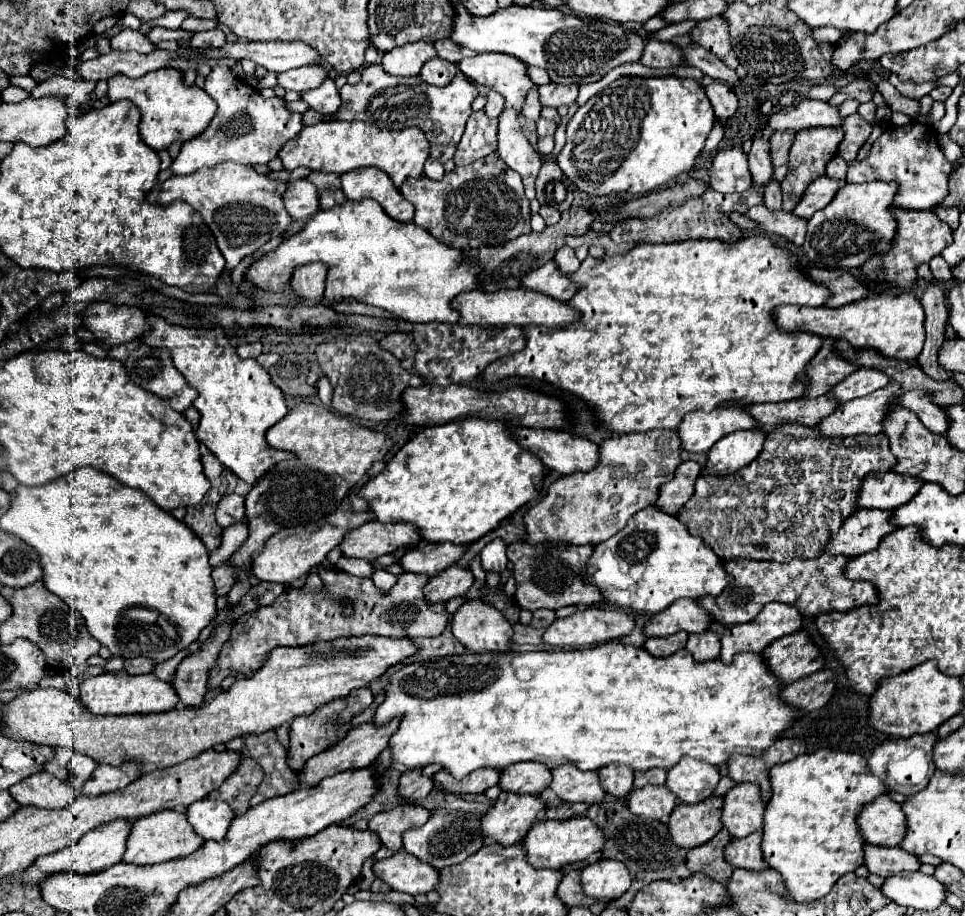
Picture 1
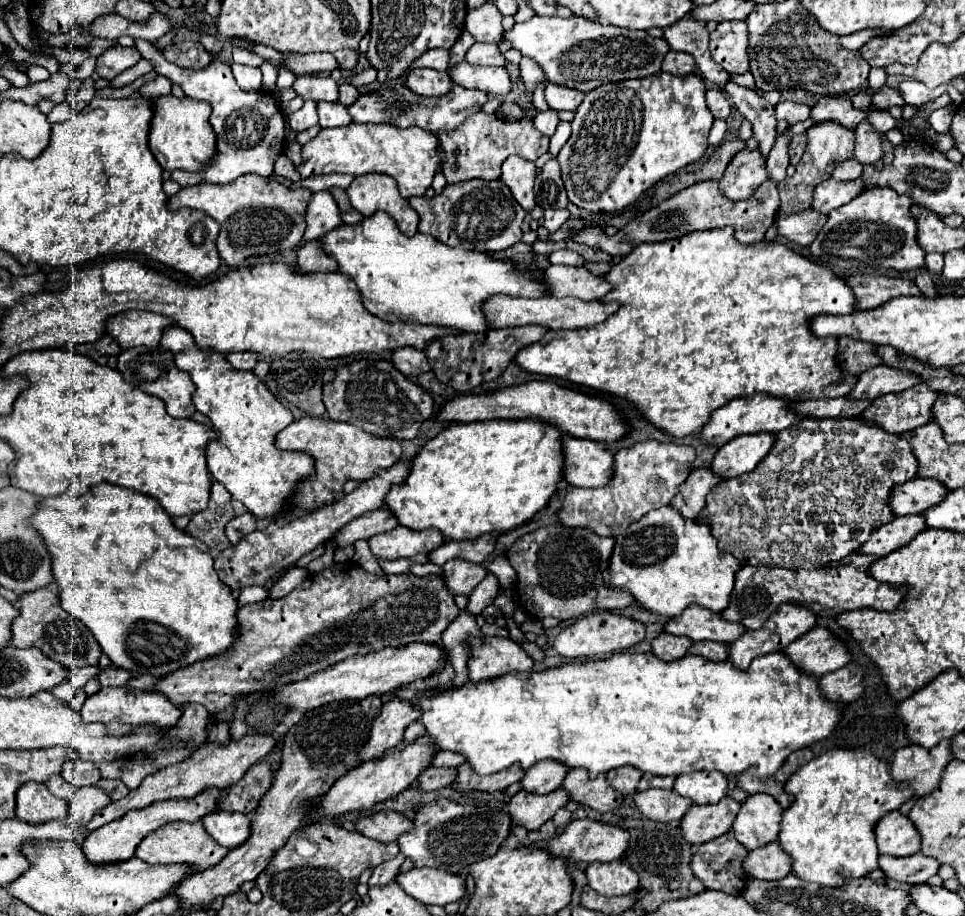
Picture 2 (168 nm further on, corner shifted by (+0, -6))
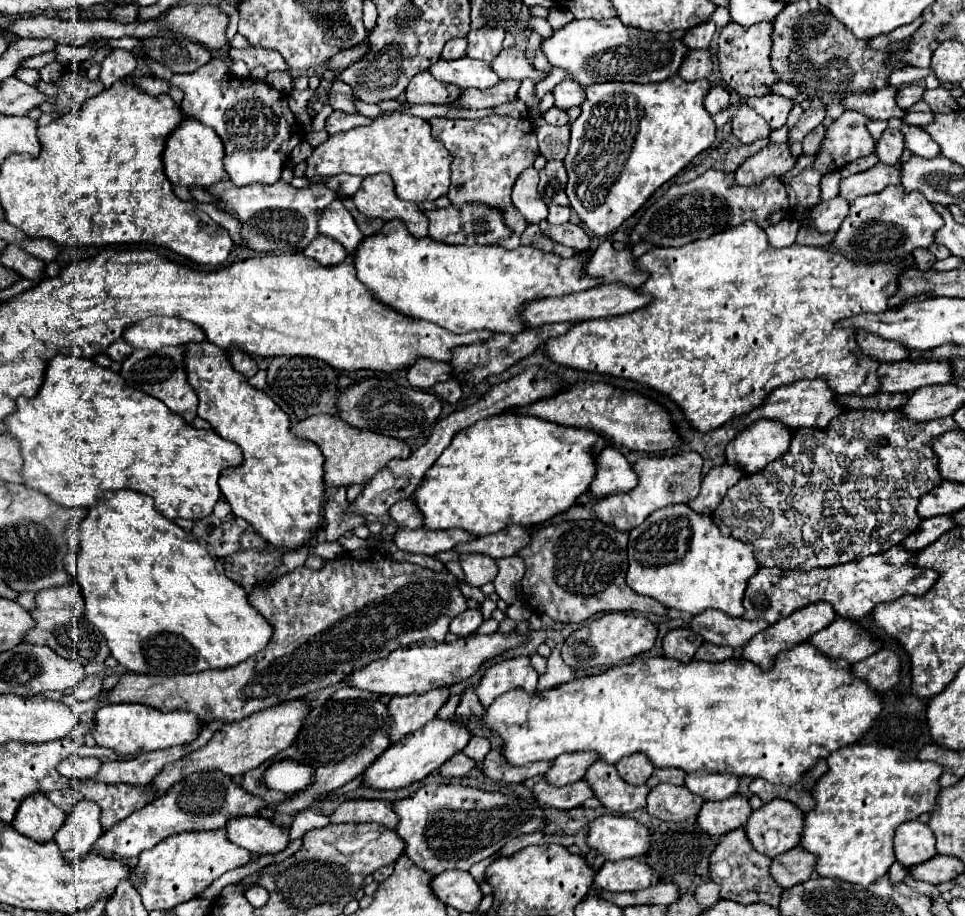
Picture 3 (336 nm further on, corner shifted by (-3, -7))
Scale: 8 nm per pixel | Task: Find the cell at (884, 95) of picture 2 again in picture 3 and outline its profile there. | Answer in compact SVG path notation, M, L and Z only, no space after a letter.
M910 84L910 86L904 86L898 90L898 96L896 96L896 104L904 110L908 110L912 104L916 104L918 100L922 100L922 94L924 94L924 86L918 86L918 84Z

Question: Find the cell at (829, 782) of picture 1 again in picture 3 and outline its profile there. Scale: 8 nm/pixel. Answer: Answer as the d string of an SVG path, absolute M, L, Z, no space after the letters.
M852 744L832 752L828 758L828 766L830 770L816 782L812 792L816 808L806 812L802 848L818 856L816 862L818 876L868 886L876 878L884 876L892 866L892 862L896 860L894 856L896 828L936 808L936 798L940 794L938 778L944 772L944 766L910 758L900 750L892 750L890 746L868 746L868 744Z

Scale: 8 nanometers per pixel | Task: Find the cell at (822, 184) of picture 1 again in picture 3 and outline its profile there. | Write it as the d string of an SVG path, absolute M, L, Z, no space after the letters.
M878 162L876 166L872 166L866 172L844 178L840 182L840 196L846 198L848 202L852 202L860 196L876 194L890 184L900 184L900 164L898 166L888 166L884 162Z

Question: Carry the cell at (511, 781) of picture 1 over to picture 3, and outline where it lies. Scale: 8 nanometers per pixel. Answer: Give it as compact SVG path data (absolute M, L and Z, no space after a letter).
M592 752L560 754L544 778L554 786L572 784L572 782L584 778L584 774L586 774L588 766L592 766L592 762L596 762L596 754L592 754Z

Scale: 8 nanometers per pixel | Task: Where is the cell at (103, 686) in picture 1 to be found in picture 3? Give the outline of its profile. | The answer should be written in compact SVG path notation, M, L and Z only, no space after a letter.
M112 704L102 706L96 712L96 728L94 740L98 746L114 750L118 756L130 756L136 752L152 752L164 750L170 746L180 746L194 742L200 734L202 722L196 720L196 714L188 712L160 712L156 708L148 708L142 704Z

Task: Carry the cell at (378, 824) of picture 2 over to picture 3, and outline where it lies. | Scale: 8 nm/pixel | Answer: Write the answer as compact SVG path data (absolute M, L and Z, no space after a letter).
M364 798L342 802L328 818L332 824L376 822L390 830L394 830L398 824L398 816L392 812L390 806L386 806L382 800L364 800Z

